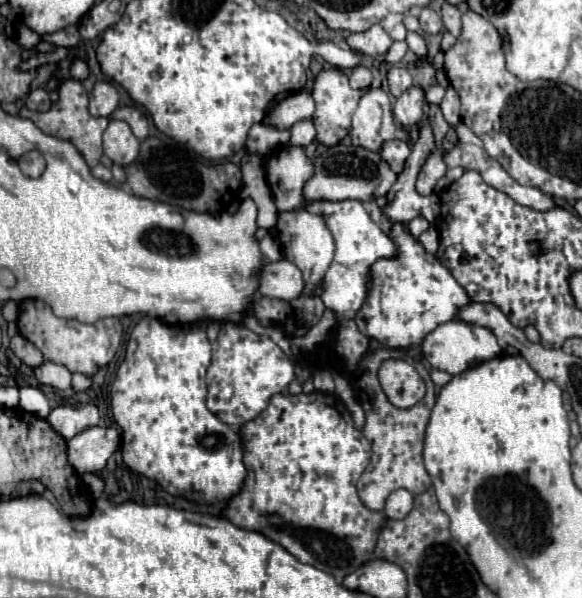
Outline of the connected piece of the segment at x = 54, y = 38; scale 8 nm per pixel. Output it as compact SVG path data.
M71 25L71 27L65 27L65 29L53 33L53 35L43 35L43 39L49 41L49 43L53 43L53 45L57 45L57 47L73 49L79 43L81 35L79 35L79 29L75 25Z

